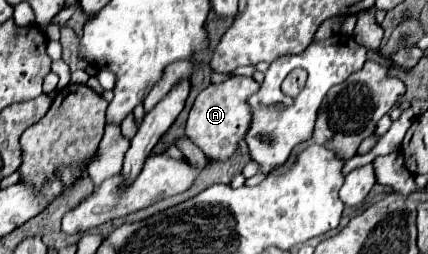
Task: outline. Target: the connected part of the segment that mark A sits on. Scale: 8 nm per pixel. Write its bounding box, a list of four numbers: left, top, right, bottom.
[186,78,258,160]

